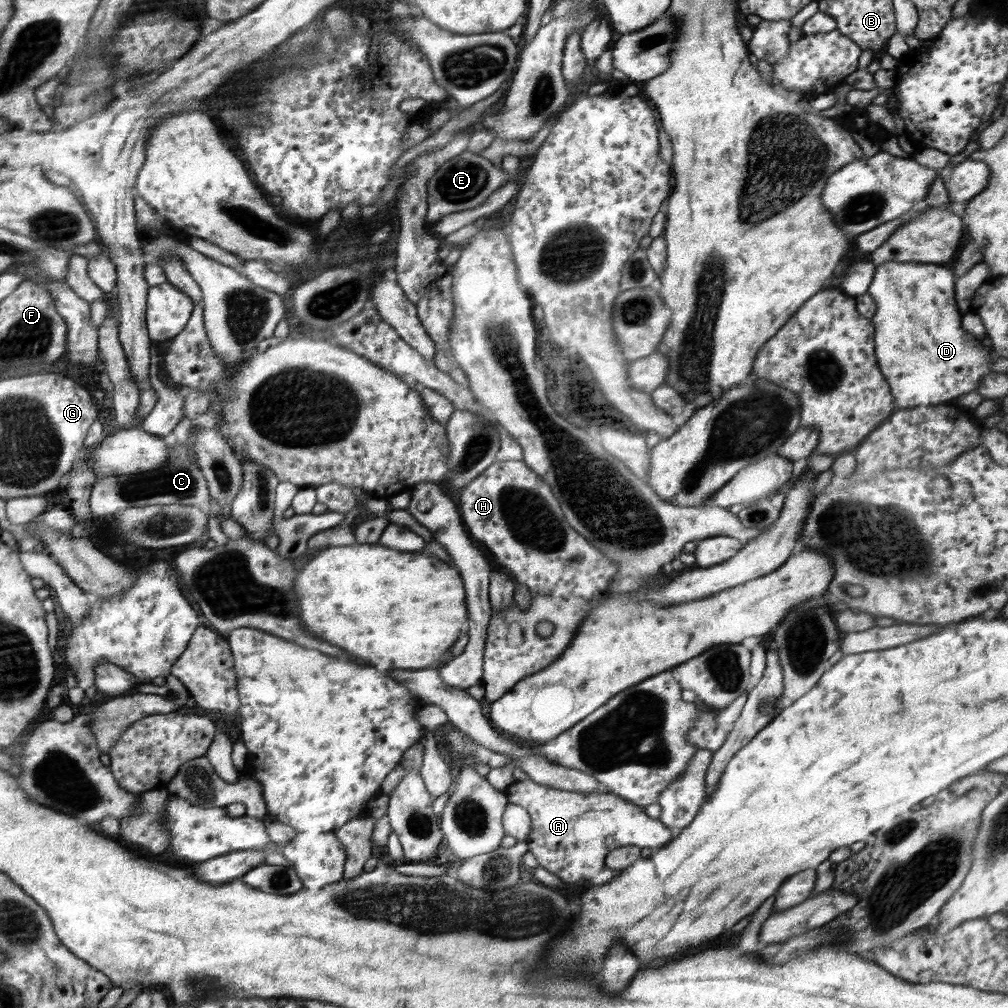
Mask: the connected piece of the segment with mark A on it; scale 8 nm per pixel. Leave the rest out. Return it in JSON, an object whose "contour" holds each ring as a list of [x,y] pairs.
{"contour":[[[528,778],[514,781],[502,791],[510,803],[523,806],[530,815],[532,826],[526,842],[530,847],[529,851],[537,858],[538,864],[564,880],[574,880],[574,882],[576,880],[590,880],[590,876],[594,872],[604,868],[604,858],[614,848],[634,845],[641,849],[650,848],[655,851],[664,848],[675,838],[675,832],[670,827],[664,826],[660,819],[648,818],[646,813],[642,814],[638,810],[636,803],[631,803],[616,793],[583,793],[560,790],[542,786]]]}

